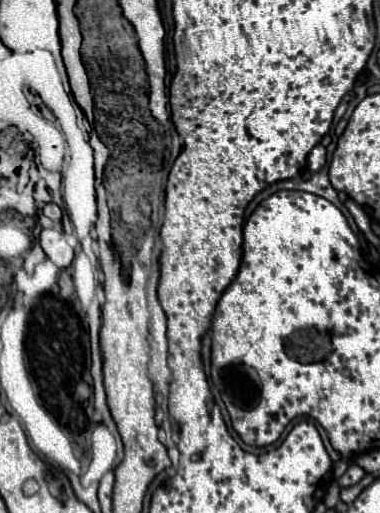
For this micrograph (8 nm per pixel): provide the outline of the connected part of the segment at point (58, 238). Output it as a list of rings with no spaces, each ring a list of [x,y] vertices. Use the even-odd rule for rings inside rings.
[[[43,229],[41,237],[39,237],[41,249],[45,251],[45,255],[59,267],[59,269],[67,269],[73,261],[73,247],[67,245],[67,241],[63,239],[63,233],[59,233],[57,229]]]

